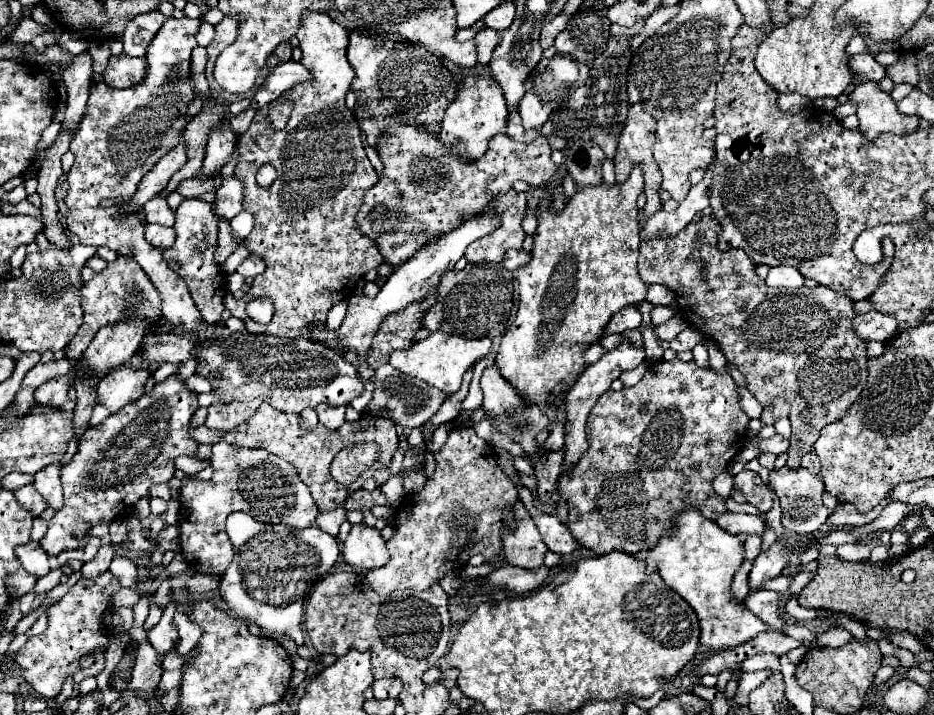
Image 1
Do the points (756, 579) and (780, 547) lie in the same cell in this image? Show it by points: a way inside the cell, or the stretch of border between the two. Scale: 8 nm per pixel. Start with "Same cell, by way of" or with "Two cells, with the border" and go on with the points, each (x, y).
Same cell, by way of (769, 564)

